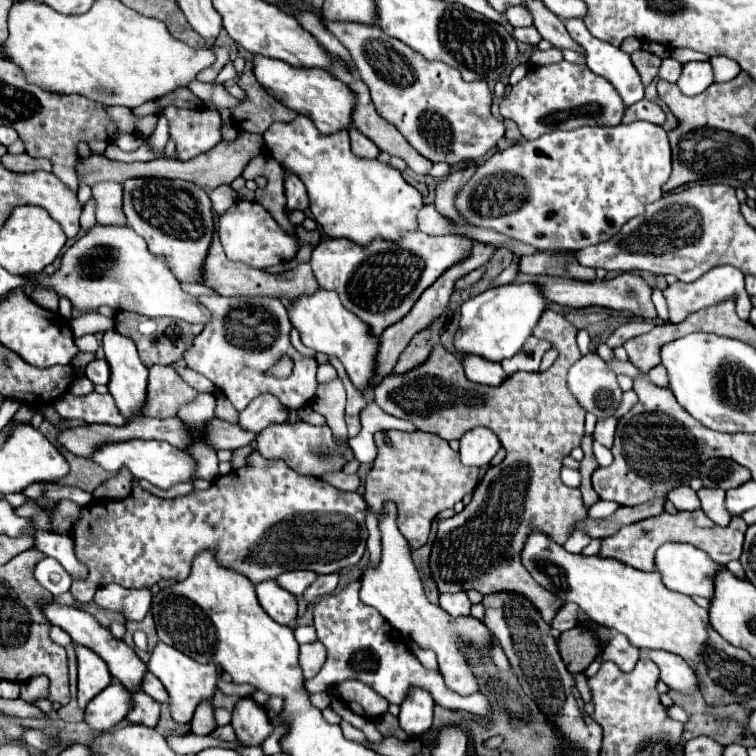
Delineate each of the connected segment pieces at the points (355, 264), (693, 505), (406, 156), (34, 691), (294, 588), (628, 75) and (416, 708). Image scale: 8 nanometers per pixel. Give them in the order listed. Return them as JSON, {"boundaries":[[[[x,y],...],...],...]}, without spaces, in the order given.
{"boundaries":[[[[419,231],[401,233],[397,241],[385,241],[377,237],[369,245],[357,245],[349,239],[321,241],[311,257],[313,273],[319,287],[337,291],[345,309],[355,313],[369,325],[371,335],[379,337],[389,325],[403,319],[421,293],[445,273],[451,265],[465,261],[473,251],[473,241],[461,235],[431,237]]],[[[681,485],[675,491],[669,491],[669,501],[677,507],[677,509],[697,509],[699,507],[699,497],[697,493],[689,487],[689,485]]],[[[337,61],[331,63],[331,75],[337,77],[339,81],[343,81],[343,83],[355,93],[355,97],[357,97],[357,103],[355,103],[355,109],[353,109],[353,115],[351,115],[353,127],[357,127],[363,135],[367,135],[381,151],[385,151],[385,153],[389,153],[389,155],[395,155],[395,157],[401,157],[401,159],[409,165],[409,169],[415,171],[417,175],[427,175],[429,169],[433,167],[433,163],[431,163],[431,161],[425,161],[425,157],[421,157],[413,147],[409,147],[407,141],[405,141],[405,137],[401,137],[401,133],[397,133],[397,127],[395,127],[395,125],[389,125],[389,121],[385,121],[385,119],[377,113],[377,109],[375,109],[375,105],[373,105],[373,101],[371,101],[371,97],[369,97],[367,85],[365,85],[361,79],[353,77],[353,75],[351,75],[341,63],[337,63]]],[[[33,677],[27,683],[21,683],[21,699],[23,701],[35,701],[35,699],[45,699],[49,689],[47,677]]],[[[289,571],[289,573],[281,573],[275,581],[285,591],[293,595],[301,595],[315,581],[315,577],[317,575],[313,571]]],[[[567,19],[565,27],[573,41],[585,49],[587,67],[613,83],[625,105],[633,105],[643,99],[643,83],[625,51],[592,37],[579,19]]],[[[413,687],[409,689],[405,701],[401,703],[401,713],[399,713],[399,723],[401,729],[407,735],[421,735],[431,727],[431,719],[433,719],[433,697],[421,689],[421,687]]]]}

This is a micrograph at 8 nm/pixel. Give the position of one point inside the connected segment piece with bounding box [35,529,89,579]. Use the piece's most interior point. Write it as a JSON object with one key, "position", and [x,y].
{"position":[60,547]}

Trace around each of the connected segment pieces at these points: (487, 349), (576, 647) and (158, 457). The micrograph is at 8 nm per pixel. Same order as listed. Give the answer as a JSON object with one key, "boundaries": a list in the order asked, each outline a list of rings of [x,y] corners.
{"boundaries":[[[[509,283],[487,289],[485,293],[461,305],[461,321],[455,333],[455,355],[477,355],[493,363],[501,363],[503,359],[513,357],[523,347],[545,309],[547,301],[541,297],[541,289],[533,283]]],[[[576,625],[575,629],[565,631],[557,639],[557,647],[561,653],[561,659],[565,661],[567,669],[575,675],[587,669],[587,665],[597,659],[599,655],[599,641],[595,641],[595,635],[591,631],[585,631],[584,627]]],[[[131,439],[131,441],[115,441],[115,443],[103,443],[95,449],[91,459],[105,471],[119,471],[121,467],[129,469],[135,479],[147,479],[151,485],[169,489],[175,483],[191,481],[195,471],[195,461],[191,455],[183,449],[177,449],[169,445],[167,441],[143,441],[143,439]]]]}

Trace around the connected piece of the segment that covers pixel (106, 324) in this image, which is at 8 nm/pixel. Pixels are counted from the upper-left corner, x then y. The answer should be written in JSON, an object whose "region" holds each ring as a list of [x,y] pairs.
{"region":[[[83,313],[75,319],[71,319],[71,329],[75,337],[83,337],[87,333],[95,335],[95,333],[105,333],[109,329],[113,329],[113,319],[111,317],[103,317],[99,313]]]}

